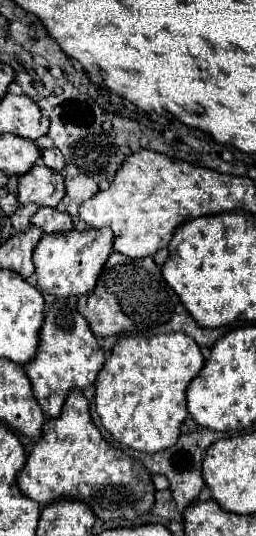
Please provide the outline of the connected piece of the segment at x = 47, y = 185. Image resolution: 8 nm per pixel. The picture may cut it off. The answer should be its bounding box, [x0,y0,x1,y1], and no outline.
[18,164,64,206]

